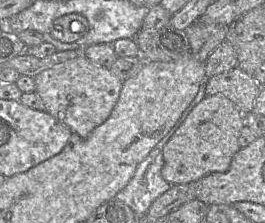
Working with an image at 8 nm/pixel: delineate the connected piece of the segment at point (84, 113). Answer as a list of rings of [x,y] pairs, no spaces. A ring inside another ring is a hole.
[[[83,54],[40,72],[34,82],[35,93],[43,101],[45,111],[81,137],[88,136],[107,120],[123,83],[109,69],[93,64]]]

